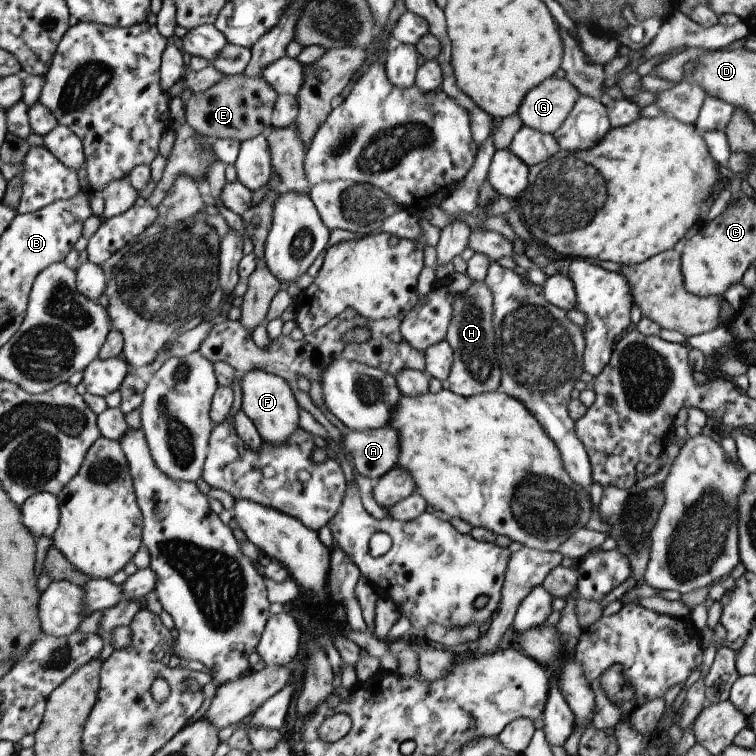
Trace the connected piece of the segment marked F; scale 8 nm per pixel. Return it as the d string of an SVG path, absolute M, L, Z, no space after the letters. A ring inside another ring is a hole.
M251 369L241 376L240 390L242 392L240 408L251 419L262 440L274 445L286 443L290 434L296 431L299 420L299 409L290 384L280 376L261 369Z

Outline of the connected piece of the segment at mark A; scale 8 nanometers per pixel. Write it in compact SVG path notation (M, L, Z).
M385 425L378 429L351 431L345 436L341 434L341 437L357 472L369 477L372 482L397 463L398 432L393 427Z

